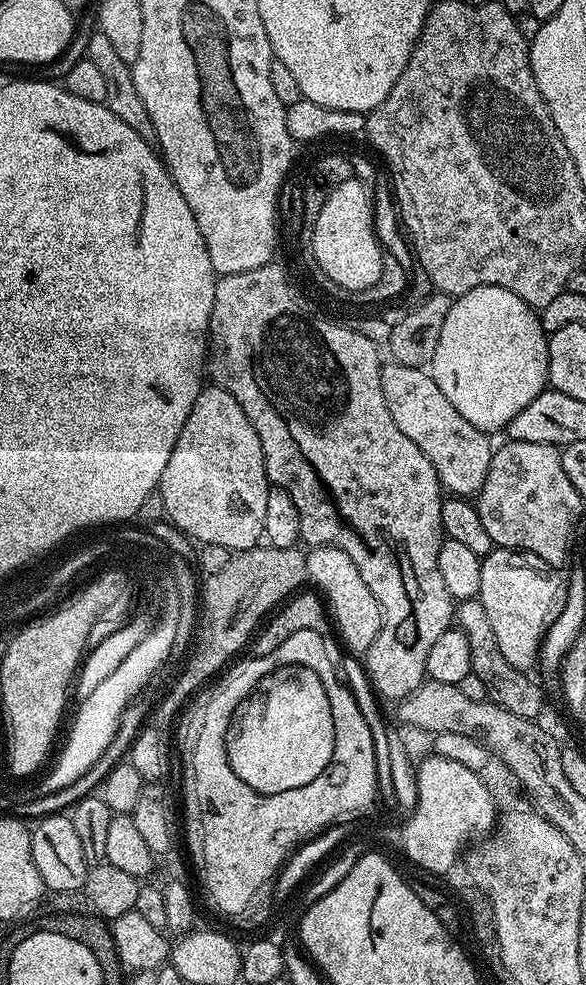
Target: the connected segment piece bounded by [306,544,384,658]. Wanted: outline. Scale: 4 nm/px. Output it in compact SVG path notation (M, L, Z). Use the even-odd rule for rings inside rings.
M327 544L321 548L309 547L306 552L306 570L308 580L314 585L315 591L326 601L326 611L334 625L334 632L340 635L351 655L360 658L374 646L380 628L384 625L384 615L380 609L378 598L370 594L370 586L362 582L362 574L358 574L358 566L350 559L346 550L338 550Z

